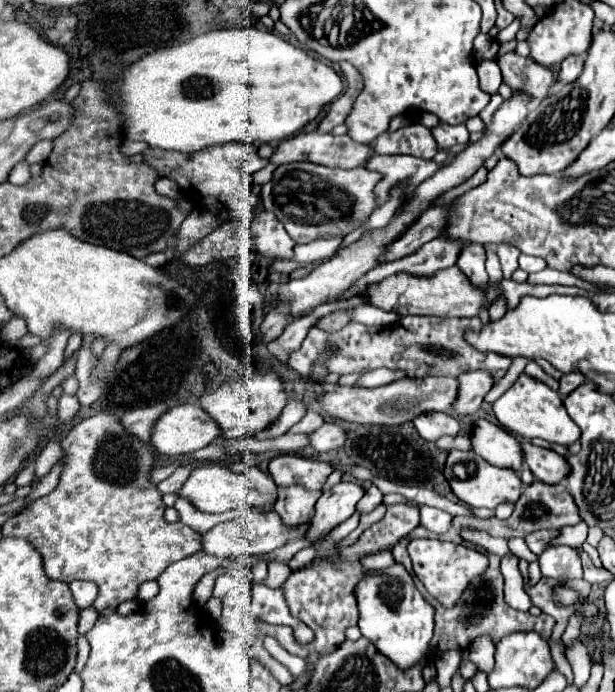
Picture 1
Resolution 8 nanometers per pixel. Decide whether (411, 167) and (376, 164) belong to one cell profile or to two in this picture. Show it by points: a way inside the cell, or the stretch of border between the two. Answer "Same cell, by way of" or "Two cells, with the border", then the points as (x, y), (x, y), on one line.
Same cell, by way of (393, 170)

